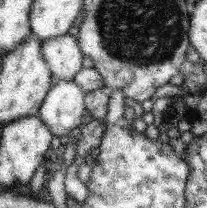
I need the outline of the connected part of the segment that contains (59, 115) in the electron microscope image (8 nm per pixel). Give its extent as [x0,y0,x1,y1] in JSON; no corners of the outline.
[36,81,85,137]

